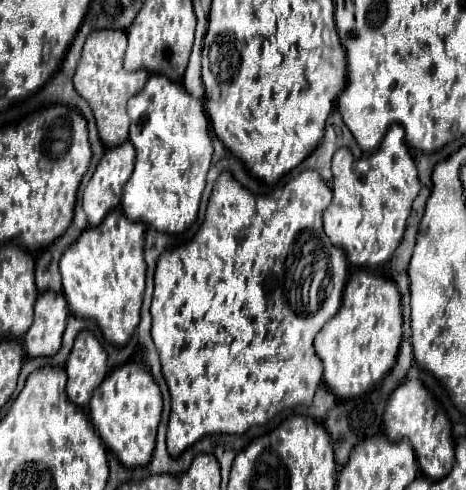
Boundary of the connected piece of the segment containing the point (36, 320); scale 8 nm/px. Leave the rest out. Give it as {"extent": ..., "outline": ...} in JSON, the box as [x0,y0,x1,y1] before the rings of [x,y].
{"extent":[23,290,69,356],"outline":[[[53,290],[39,294],[31,328],[25,332],[23,344],[29,356],[53,356],[61,348],[69,308],[65,296]]]}

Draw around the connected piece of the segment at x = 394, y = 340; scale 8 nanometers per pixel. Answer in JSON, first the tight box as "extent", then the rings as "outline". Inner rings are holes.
{"extent":[315,270,401,398],"outline":[[[357,270],[349,276],[339,312],[315,336],[315,352],[325,366],[325,384],[337,398],[355,398],[381,382],[393,368],[401,344],[401,294],[393,280]]]}

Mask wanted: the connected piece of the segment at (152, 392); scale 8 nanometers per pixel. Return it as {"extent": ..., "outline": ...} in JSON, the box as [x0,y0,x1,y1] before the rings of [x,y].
{"extent":[91,362,163,468],"outline":[[[127,362],[109,372],[109,378],[97,386],[91,398],[91,420],[103,442],[113,450],[119,462],[127,468],[147,466],[155,448],[157,428],[163,414],[161,390],[155,384],[151,372],[137,362]]]}

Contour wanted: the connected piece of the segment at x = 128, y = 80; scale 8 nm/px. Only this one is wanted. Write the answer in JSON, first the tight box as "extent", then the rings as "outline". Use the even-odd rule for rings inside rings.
{"extent":[73,30,149,146],"outline":[[[95,30],[89,34],[85,46],[83,46],[83,56],[77,64],[73,84],[75,90],[81,98],[85,98],[93,110],[97,130],[101,134],[101,140],[105,146],[117,146],[127,140],[129,134],[129,116],[127,116],[127,100],[145,86],[149,72],[139,70],[139,72],[125,72],[123,68],[123,54],[127,48],[127,34],[123,30]]]}

